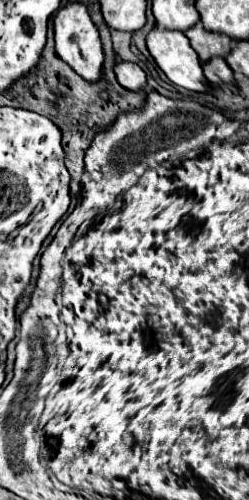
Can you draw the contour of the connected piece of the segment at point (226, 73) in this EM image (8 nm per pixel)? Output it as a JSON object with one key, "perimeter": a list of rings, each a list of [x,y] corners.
{"perimeter":[[[213,57],[211,61],[201,63],[203,73],[211,85],[221,85],[221,83],[233,83],[233,71],[225,63],[223,57]]]}

